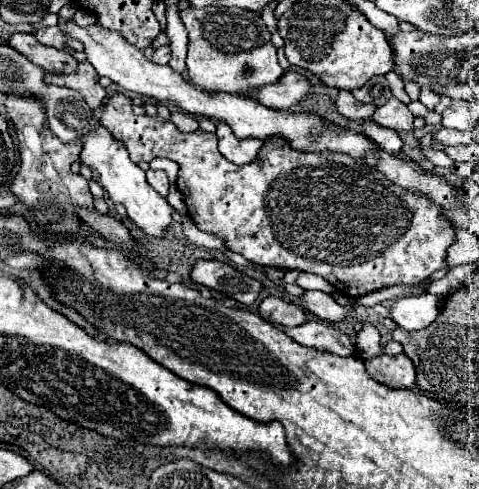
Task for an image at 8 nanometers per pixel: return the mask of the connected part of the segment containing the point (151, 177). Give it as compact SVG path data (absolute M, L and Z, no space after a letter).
M147 170L147 182L149 182L161 196L167 196L169 180L167 180L167 174L165 174L165 172L161 172L161 170Z

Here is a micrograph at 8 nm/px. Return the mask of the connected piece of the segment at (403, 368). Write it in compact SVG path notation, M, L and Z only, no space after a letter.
M379 354L375 358L363 360L371 378L391 388L411 388L415 386L415 368L405 354L387 356Z

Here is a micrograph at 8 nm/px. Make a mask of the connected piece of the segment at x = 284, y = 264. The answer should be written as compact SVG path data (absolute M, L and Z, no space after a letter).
M115 94L103 108L101 112L101 124L111 132L111 136L119 142L125 144L129 158L139 164L139 162L151 162L153 158L169 158L173 162L179 164L179 174L177 174L177 186L183 192L185 204L189 208L189 218L197 224L199 230L205 232L213 232L217 236L221 236L227 242L227 248L243 254L249 262L259 264L259 266L273 266L273 268L285 268L285 270L303 270L303 272L313 272L323 276L335 290L339 290L339 294L349 296L349 298L359 298L367 292L385 288L385 286L393 286L393 284L419 284L421 280L429 278L435 270L441 270L445 266L445 256L447 256L447 248L455 242L455 232L451 228L449 222L445 222L445 218L441 216L441 208L435 206L435 202L431 198L427 198L425 194L415 194L411 190L405 190L401 186L397 186L395 182L391 182L389 178L385 178L375 166L369 166L367 162L363 162L361 158L351 158L347 154L341 152L303 152L303 150L295 150L289 142L285 142L283 138L267 138L263 142L263 148L259 150L257 158L249 164L237 166L233 162L227 162L227 158L223 158L223 154L219 154L217 150L217 138L215 134L207 134L203 130L195 130L189 134L183 134L177 130L177 126L171 120L163 120L161 116L135 116L131 112L131 100L123 94Z

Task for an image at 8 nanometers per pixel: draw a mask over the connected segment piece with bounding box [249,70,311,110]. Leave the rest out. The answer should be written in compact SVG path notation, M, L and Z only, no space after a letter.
M289 70L285 72L275 84L271 86L261 86L259 90L251 90L251 98L255 102L259 102L261 106L273 108L273 110L281 110L281 108L289 108L293 104L297 104L299 100L307 98L311 90L311 84L307 78L303 78L301 74Z

